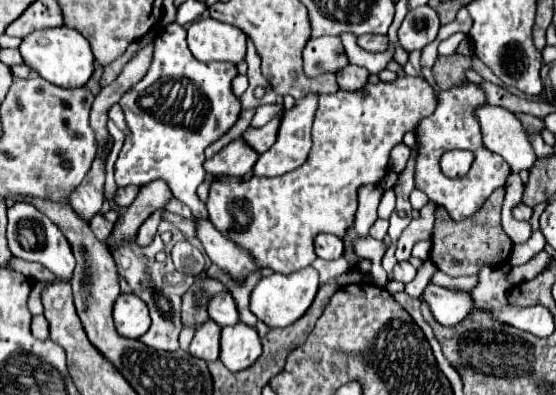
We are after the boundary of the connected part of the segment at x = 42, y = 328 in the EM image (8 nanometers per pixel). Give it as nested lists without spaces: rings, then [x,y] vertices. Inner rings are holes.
[[[34,316],[32,318],[32,334],[38,340],[46,340],[48,338],[48,322],[44,316]]]

